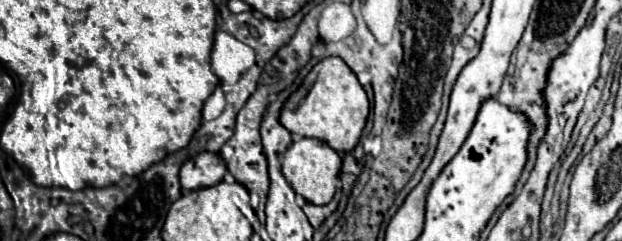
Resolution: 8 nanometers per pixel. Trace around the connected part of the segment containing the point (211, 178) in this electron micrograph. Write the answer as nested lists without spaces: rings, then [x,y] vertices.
[[[200,152],[196,158],[190,158],[180,168],[180,184],[186,190],[198,190],[216,186],[226,172],[226,164],[220,154]]]

